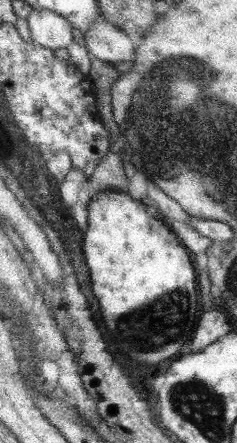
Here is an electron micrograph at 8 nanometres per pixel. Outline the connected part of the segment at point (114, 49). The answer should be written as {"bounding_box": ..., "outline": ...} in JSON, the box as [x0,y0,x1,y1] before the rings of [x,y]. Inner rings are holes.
{"bounding_box":[84,20,135,61],"outline":[[[107,20],[95,22],[91,31],[84,36],[89,56],[101,61],[132,61],[135,45],[122,29]]]}

